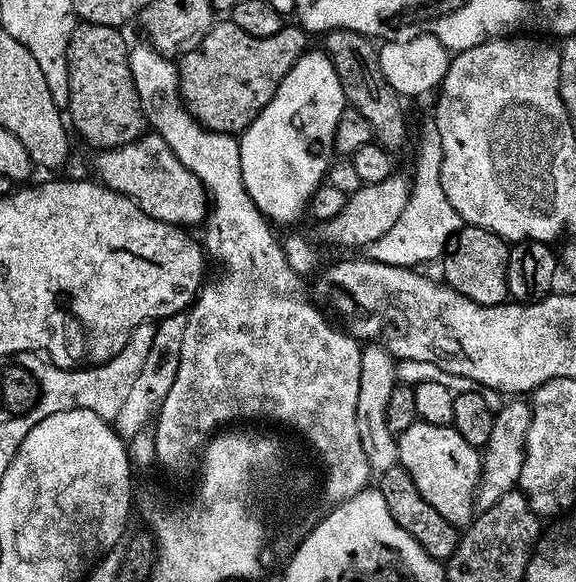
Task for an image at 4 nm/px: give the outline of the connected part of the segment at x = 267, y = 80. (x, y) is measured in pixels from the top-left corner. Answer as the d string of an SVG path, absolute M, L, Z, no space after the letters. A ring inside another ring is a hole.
M222 19L202 41L202 46L187 53L180 92L191 115L205 129L217 133L241 135L260 115L263 107L276 95L276 87L288 75L299 57L307 52L308 34L294 23L283 24L276 35L257 37L240 31L233 21Z

